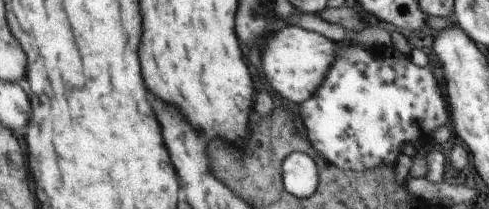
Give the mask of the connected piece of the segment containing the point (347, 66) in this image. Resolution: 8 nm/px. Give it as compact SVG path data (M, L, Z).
M350 40L334 43L336 63L332 63L332 71L328 71L328 79L321 83L320 91L316 91L316 95L312 94L306 102L298 104L299 117L305 128L305 137L324 161L335 165L340 171L364 172L377 169L380 166L389 166L394 169L397 162L396 157L398 157L399 153L402 153L400 149L402 149L404 144L413 145L414 141L418 141L421 144L430 144L429 136L431 132L438 130L440 126L448 121L446 105L444 105L444 99L442 99L443 92L438 89L438 81L436 81L436 77L432 73L432 66L430 64L426 64L423 67L415 65L410 60L409 55L402 54L402 52L394 49L392 45L366 47L359 43L352 43Z

